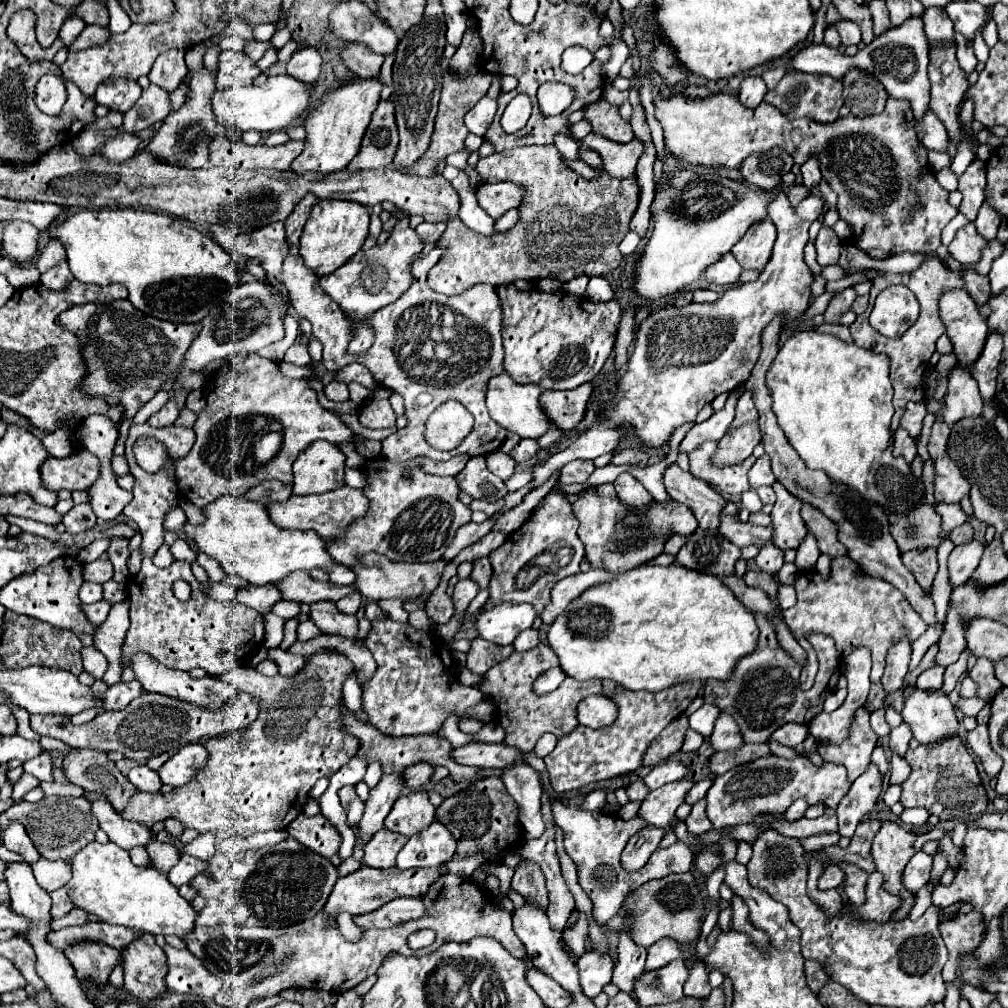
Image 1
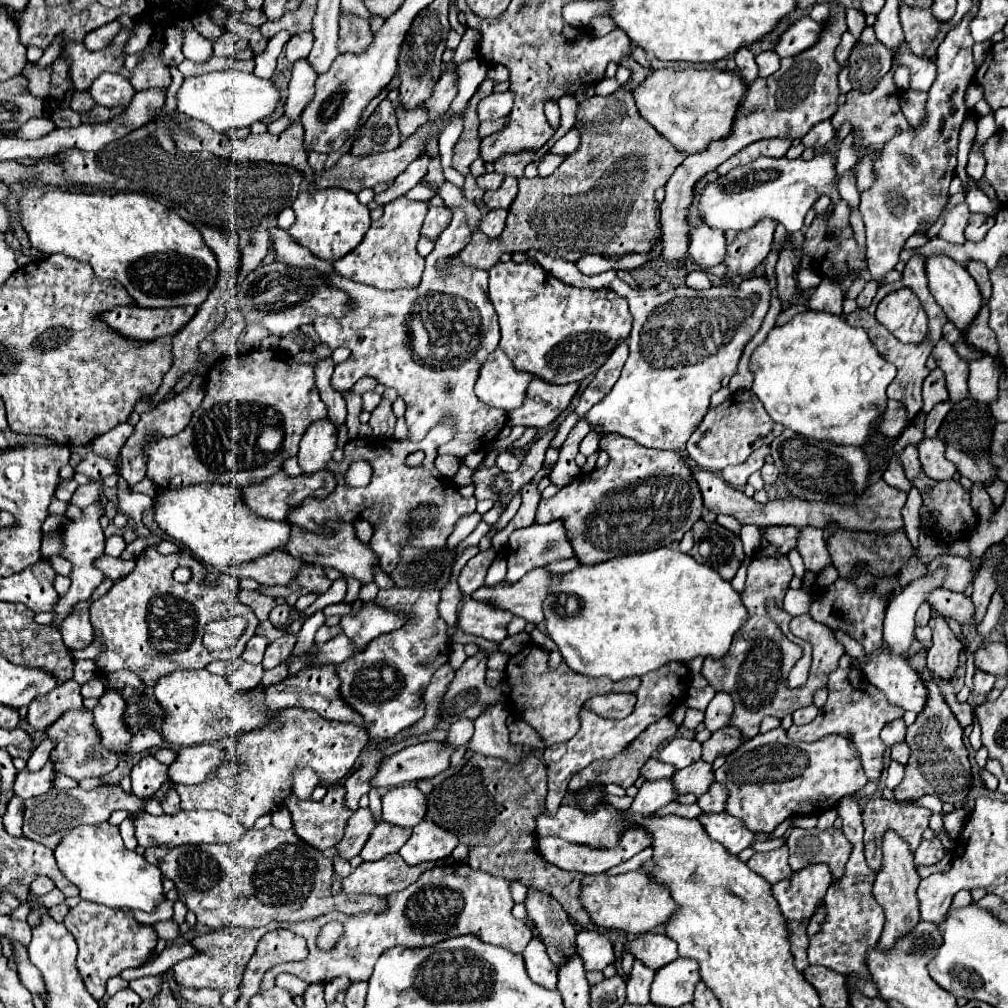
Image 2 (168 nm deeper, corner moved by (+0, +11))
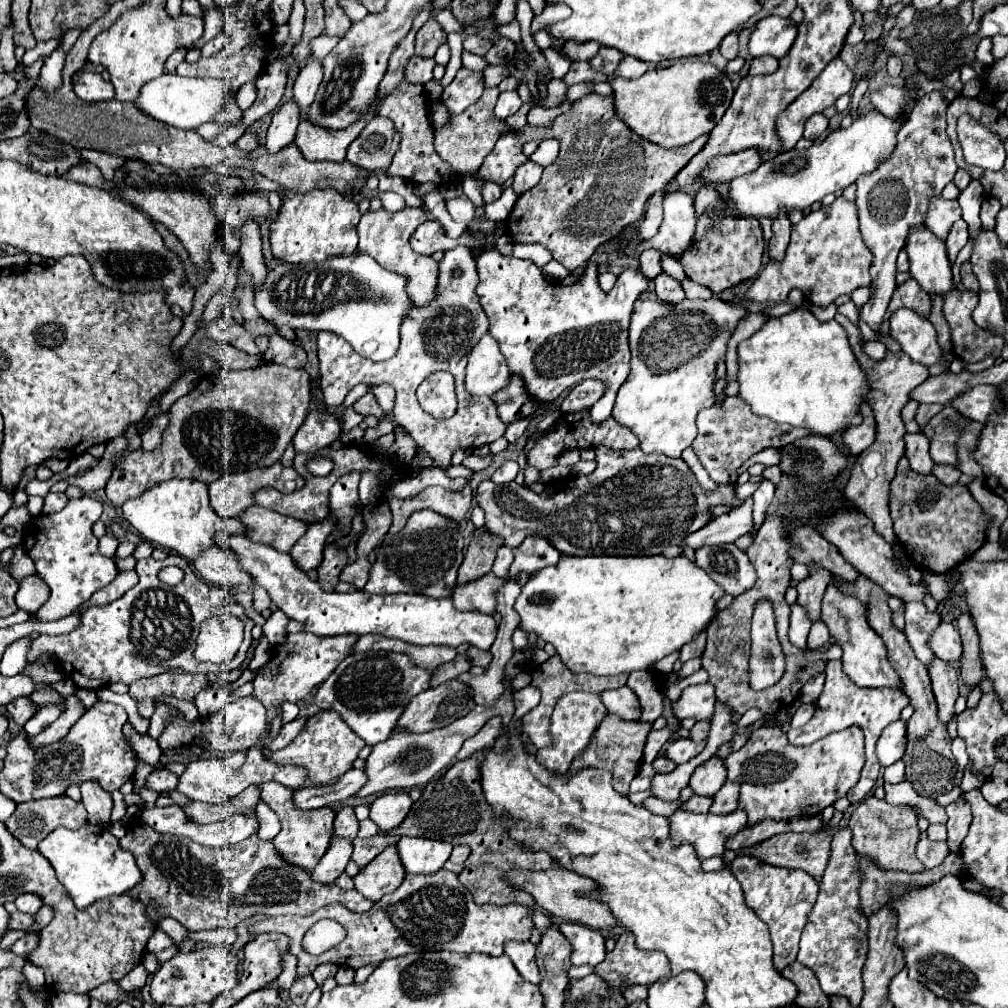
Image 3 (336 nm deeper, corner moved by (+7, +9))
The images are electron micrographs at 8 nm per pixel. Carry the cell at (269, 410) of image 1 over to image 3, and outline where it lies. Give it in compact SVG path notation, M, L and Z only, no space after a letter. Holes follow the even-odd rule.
M262 363L260 367L244 371L220 371L218 375L202 377L198 387L180 397L170 411L170 425L164 431L160 449L156 447L150 453L140 453L140 449L136 449L126 455L122 469L112 473L104 491L114 507L122 507L124 501L142 495L162 481L198 479L212 483L212 479L220 479L220 475L250 471L276 463L310 411L310 375L306 369L292 369L278 363Z

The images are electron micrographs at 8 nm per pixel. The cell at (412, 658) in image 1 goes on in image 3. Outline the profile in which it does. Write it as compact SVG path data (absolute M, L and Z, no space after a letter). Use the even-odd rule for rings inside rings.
M372 651L348 655L344 663L332 671L332 675L320 685L314 703L320 709L336 711L354 733L358 733L366 745L374 747L376 743L388 739L396 727L396 719L404 713L408 701L420 691L428 689L430 675L422 667L416 667L408 655L394 651Z

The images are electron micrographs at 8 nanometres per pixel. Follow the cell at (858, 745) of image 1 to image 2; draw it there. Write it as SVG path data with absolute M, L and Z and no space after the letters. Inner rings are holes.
M837 667L831 675L829 675L829 699L825 701L825 705L819 709L819 715L799 727L799 725L793 725L787 733L791 739L797 739L797 741L817 741L825 735L833 735L833 733L839 733L839 735L851 735L859 755L861 755L861 763L863 763L863 769L865 769L865 775L869 781L879 781L881 777L881 771L883 771L883 753L885 753L885 745L881 743L879 739L879 733L881 729L895 721L897 717L903 717L903 709L901 707L895 707L887 701L887 697L875 689L875 685L871 685L861 671L855 671L855 669L841 669Z

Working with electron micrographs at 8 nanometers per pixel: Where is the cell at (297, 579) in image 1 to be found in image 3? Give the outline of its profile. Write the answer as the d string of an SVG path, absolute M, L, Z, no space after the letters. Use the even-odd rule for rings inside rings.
M210 547L206 549L198 559L192 561L194 569L200 573L200 577L210 585L220 587L234 587L234 585L254 585L252 575L248 575L240 567L240 559L232 555L232 551L224 551L222 547Z

